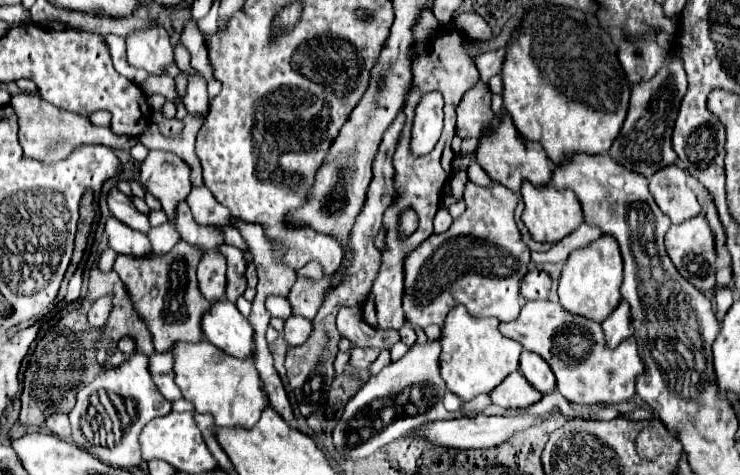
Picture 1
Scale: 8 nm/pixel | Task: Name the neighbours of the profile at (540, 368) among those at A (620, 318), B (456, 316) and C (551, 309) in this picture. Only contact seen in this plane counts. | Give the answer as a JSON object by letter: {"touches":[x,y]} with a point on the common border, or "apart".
{"A":"apart","B":{"touches":[519,359]},"C":{"touches":[546,363]}}

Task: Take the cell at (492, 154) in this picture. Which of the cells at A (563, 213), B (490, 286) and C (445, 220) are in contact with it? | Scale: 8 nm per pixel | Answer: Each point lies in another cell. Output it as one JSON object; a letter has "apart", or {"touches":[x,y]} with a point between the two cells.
{"A":{"touches":[531,183]},"B":{"touches":[506,187]},"C":"apart"}

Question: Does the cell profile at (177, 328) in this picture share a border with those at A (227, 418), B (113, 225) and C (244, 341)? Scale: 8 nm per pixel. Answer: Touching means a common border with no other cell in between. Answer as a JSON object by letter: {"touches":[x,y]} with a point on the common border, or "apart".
{"A":{"touches":[186,341]},"B":{"touches":[134,255]},"C":{"touches":[201,319]}}

